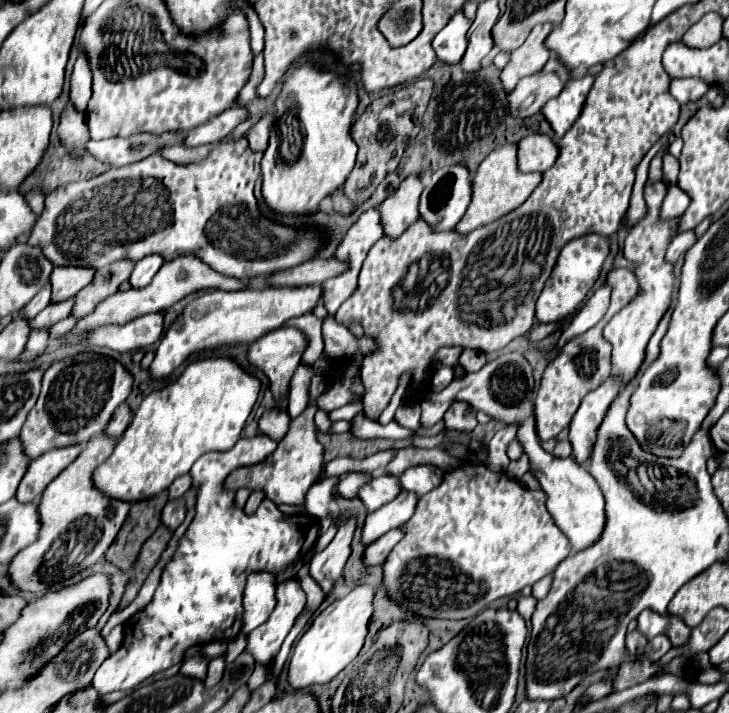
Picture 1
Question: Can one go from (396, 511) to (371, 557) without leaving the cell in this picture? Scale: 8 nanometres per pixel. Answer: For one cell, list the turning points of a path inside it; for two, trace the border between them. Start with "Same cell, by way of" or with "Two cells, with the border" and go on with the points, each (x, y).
Two cells, with the border (367, 546), (371, 545), (374, 541), (376, 541), (376, 539), (382, 537), (382, 535), (388, 533), (388, 531), (396, 529), (396, 527), (403, 526)

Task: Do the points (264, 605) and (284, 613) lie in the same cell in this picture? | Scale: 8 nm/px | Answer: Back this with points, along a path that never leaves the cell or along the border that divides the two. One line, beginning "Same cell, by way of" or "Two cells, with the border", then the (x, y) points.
Two cells, with the border (247, 636), (254, 629), (266, 623), (274, 612), (277, 605), (276, 585)

